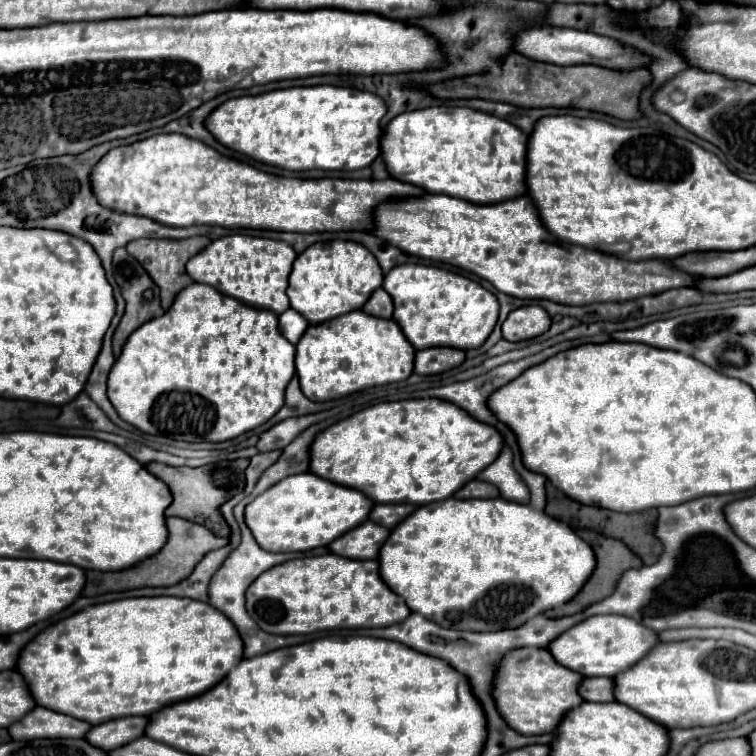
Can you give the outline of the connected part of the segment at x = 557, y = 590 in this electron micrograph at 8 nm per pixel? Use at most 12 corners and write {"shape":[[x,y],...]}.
{"shape":[[448,497],[380,577],[448,629],[520,627],[596,567],[530,505]]}

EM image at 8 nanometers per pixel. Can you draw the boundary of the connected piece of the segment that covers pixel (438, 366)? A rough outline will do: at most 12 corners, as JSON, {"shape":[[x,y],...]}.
{"shape":[[462,349],[416,351],[414,373],[436,375],[464,361]]}

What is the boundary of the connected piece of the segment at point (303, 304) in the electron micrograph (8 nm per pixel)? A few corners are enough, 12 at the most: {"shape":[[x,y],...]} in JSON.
{"shape":[[354,241],[314,243],[294,261],[290,307],[310,325],[362,309],[382,287]]}

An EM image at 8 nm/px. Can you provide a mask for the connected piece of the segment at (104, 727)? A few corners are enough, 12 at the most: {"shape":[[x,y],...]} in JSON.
{"shape":[[148,717],[94,725],[86,739],[112,751],[144,735]]}

